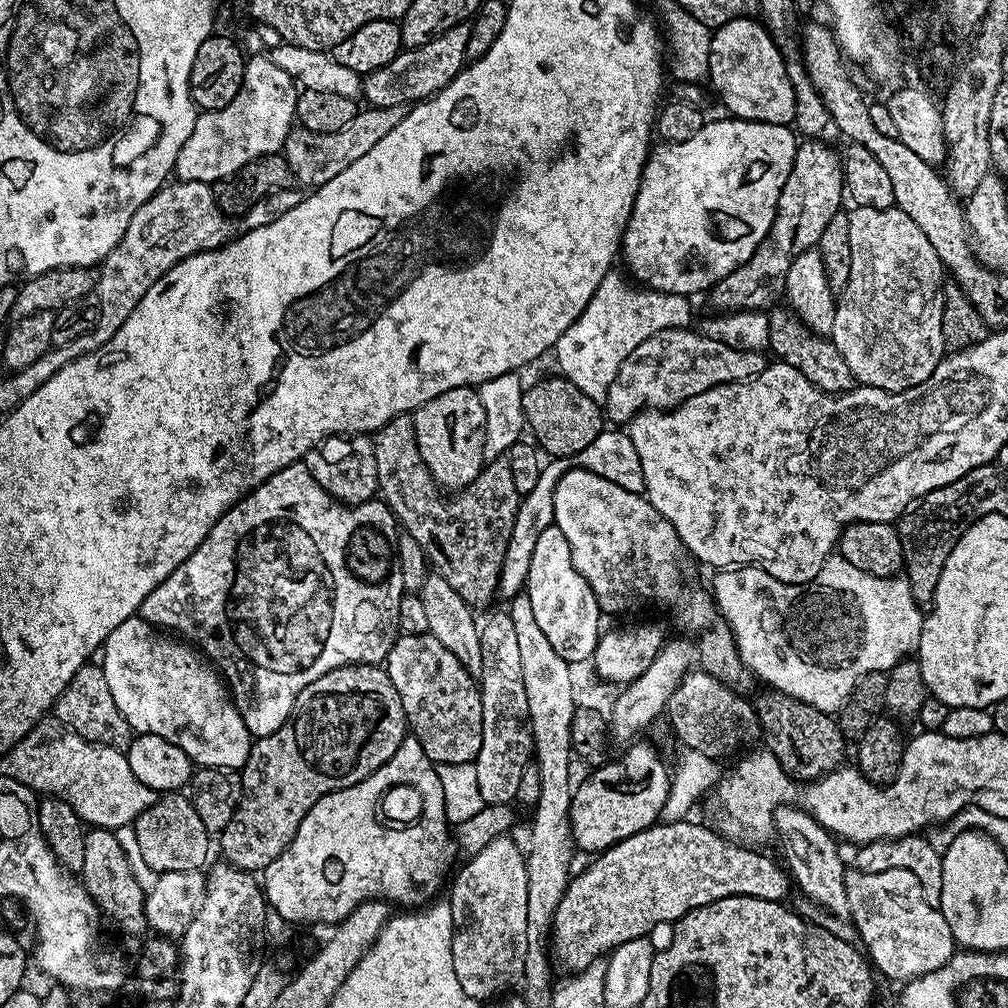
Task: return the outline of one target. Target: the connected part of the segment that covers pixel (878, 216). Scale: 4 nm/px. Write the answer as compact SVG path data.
M853 207L848 212L850 218L850 282L846 282L846 290L839 293L836 302L836 313L834 314L834 330L831 334L831 342L846 358L846 366L850 366L853 381L859 382L866 388L881 388L887 392L905 392L930 378L934 370L939 366L946 355L944 347L944 335L942 334L942 306L944 305L944 281L946 269L941 264L938 254L934 254L934 246L930 246L930 238L918 230L914 218L906 214L901 208L861 208Z

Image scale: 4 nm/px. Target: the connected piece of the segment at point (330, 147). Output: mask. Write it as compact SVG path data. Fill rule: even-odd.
M368 106L365 109L365 112L364 109L357 111L356 117L347 128L330 134L311 132L299 126L293 127L284 143L282 155L301 185L304 183L312 184L308 186L319 186L330 182L330 178L334 178L334 174L342 174L342 170L346 170L346 166L358 162L358 158L362 158L362 154L368 153L377 142L382 142L382 138L386 138L386 134L390 134L390 130L394 130L394 126L398 126L398 122L402 122L406 113L404 108Z

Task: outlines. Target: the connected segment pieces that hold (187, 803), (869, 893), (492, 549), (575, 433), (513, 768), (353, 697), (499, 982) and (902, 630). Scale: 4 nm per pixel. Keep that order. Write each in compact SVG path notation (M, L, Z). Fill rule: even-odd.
M182 792L165 793L132 824L143 860L155 873L202 870L208 863L211 833L199 818L191 799Z
M848 870L844 882L848 916L856 923L863 951L879 975L881 972L899 982L915 980L938 970L954 955L950 922L946 922L937 905L926 902L915 872L886 870L882 874L866 874Z
M405 414L396 416L390 422L386 422L386 426L382 426L380 431L374 436L374 462L378 462L378 492L385 504L392 509L397 521L402 525L403 531L407 535L414 538L414 542L418 542L418 546L422 546L422 550L428 556L428 563L442 578L446 579L450 586L454 588L473 610L484 608L492 599L497 599L498 589L500 586L500 575L502 574L502 562L506 558L506 546L510 546L510 530L514 530L514 518L518 514L518 506L521 502L521 496L518 490L514 490L513 471L510 470L510 462L507 455L494 458L493 461L485 463L484 468L478 474L478 478L474 478L474 482L470 482L466 487L459 489L455 494L448 494L442 491L436 479L430 474L430 470L426 466L426 462L422 462L422 454L418 450L418 442L414 434L414 422L411 415Z
M553 374L545 380L538 381L537 384L529 383L523 391L522 406L527 427L536 435L535 443L549 457L578 454L606 428L601 405L586 398L586 394L582 394L582 390L578 390L578 386L574 386L574 382L570 382L565 376Z
M507 611L494 613L488 621L483 621L479 631L482 648L482 672L478 677L482 702L482 746L474 761L478 790L485 804L512 804L518 794L522 774L530 767L534 756L518 637Z
M347 664L322 674L322 678L317 678L315 682L310 682L310 686L306 686L306 690L302 690L302 694L298 694L286 722L282 722L282 726L278 726L278 730L274 730L274 734L259 737L253 743L243 768L239 769L240 785L242 786L240 805L236 808L234 818L230 818L230 822L225 826L223 832L219 833L220 852L224 855L221 857L227 863L233 864L235 868L241 868L243 872L263 873L264 868L270 866L270 862L274 862L274 858L278 858L278 854L282 854L282 850L286 850L286 846L290 846L290 842L298 834L298 826L302 826L302 818L306 818L306 814L310 810L310 806L314 806L314 802L326 798L326 794L362 782L370 774L374 774L374 770L378 770L383 764L390 762L390 758L394 758L398 746L402 746L408 731L408 719L402 710L402 698L398 698L398 690L394 690L394 682L390 682L387 671L383 667L375 664Z
M511 835L499 836L488 842L478 854L469 857L454 878L448 901L451 906L451 918L454 934L451 940L451 954L454 972L462 990L477 1002L488 1002L507 993L514 984L519 985L524 976L526 950L529 948L526 935L527 859Z
M833 554L828 557L828 561L818 570L818 574L809 584L787 584L778 582L766 570L753 568L751 566L737 566L734 568L725 568L717 571L712 580L711 595L714 597L717 609L722 617L723 623L728 625L732 631L732 637L736 640L736 649L740 655L740 663L745 669L748 668L760 680L765 680L769 689L784 692L788 696L793 696L795 700L801 700L804 704L814 706L818 710L829 714L839 713L841 706L848 700L850 690L854 690L854 682L862 678L862 674L871 672L887 673L889 668L893 668L897 661L905 659L909 654L917 651L924 625L925 613L921 605L914 602L914 596L910 594L910 582L903 575L894 576L875 576L866 574L866 570L858 570L858 566L850 566L846 558L839 554Z

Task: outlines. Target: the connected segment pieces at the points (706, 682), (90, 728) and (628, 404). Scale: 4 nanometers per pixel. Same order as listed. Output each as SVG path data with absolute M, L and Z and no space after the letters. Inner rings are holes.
M692 670L689 671L688 675L683 676L679 682L676 683L676 689L674 690L674 694L670 694L670 698L668 699L668 707L666 709L666 720L669 720L670 723L672 723L672 728L674 731L676 731L676 736L678 739L681 740L681 745L683 745L684 748L689 748L690 750L698 750L698 754L706 754L711 758L711 760L715 760L717 762L723 761L723 756L732 756L735 757L737 754L735 752L740 752L743 750L744 747L747 746L747 744L752 744L761 739L762 733L760 730L760 717L753 705L751 703L748 704L746 701L743 700L742 697L739 696L736 692L731 692L729 685L725 683L725 681L718 680L711 676L709 672L703 671L703 670Z
M96 662L84 664L78 674L70 678L66 690L56 700L54 716L90 743L103 744L106 747L127 749L134 735L131 726L126 718L122 718L117 704L114 703L103 667Z
M691 327L667 328L646 338L646 342L639 344L630 358L622 362L614 382L610 382L610 390L604 395L602 408L613 425L624 426L638 412L671 410L694 398L694 394L702 394L714 386L754 378L762 374L769 363L769 357L764 352L726 346L726 342L718 342Z

